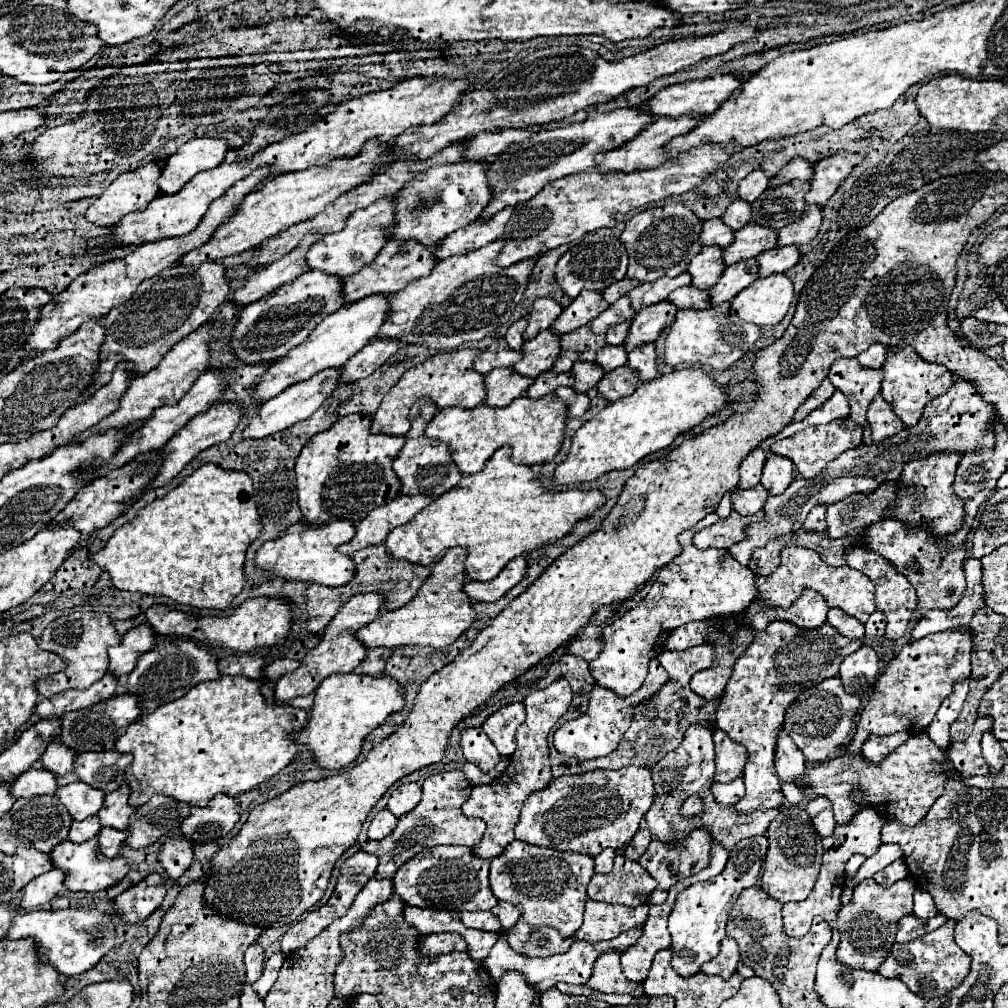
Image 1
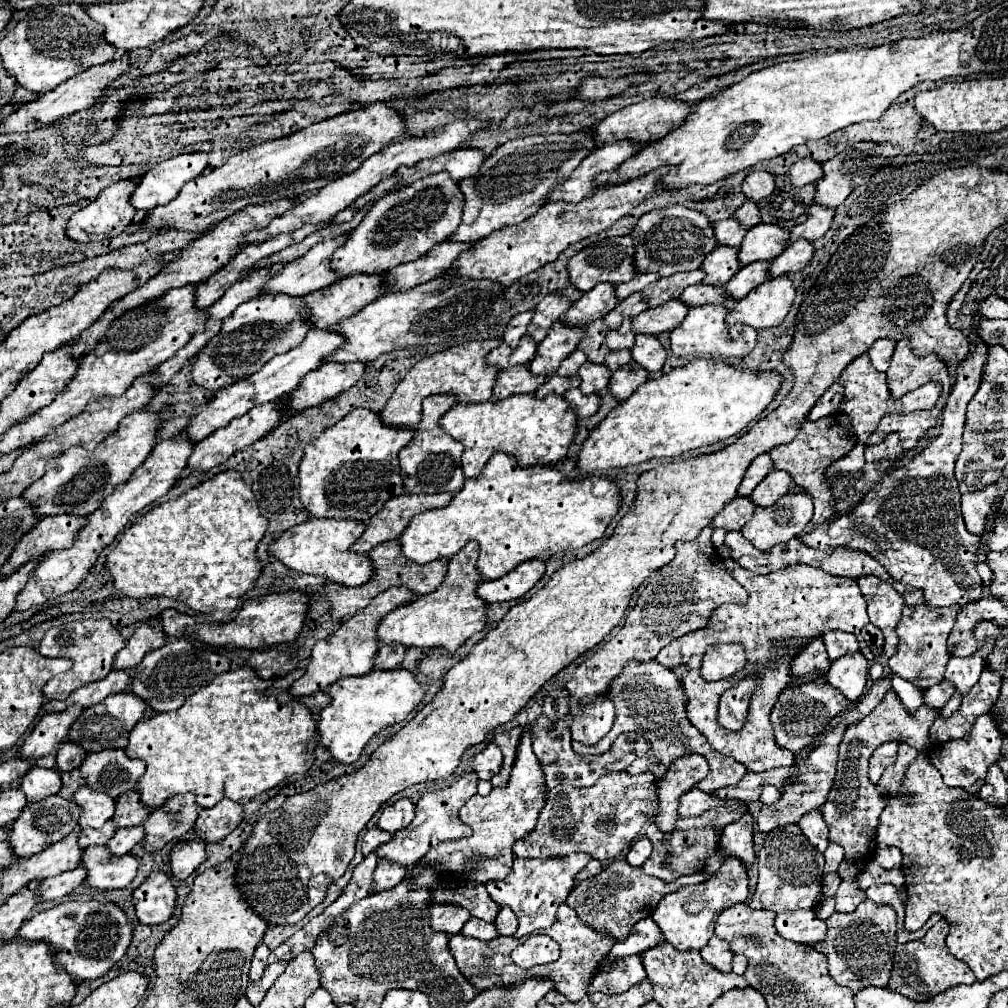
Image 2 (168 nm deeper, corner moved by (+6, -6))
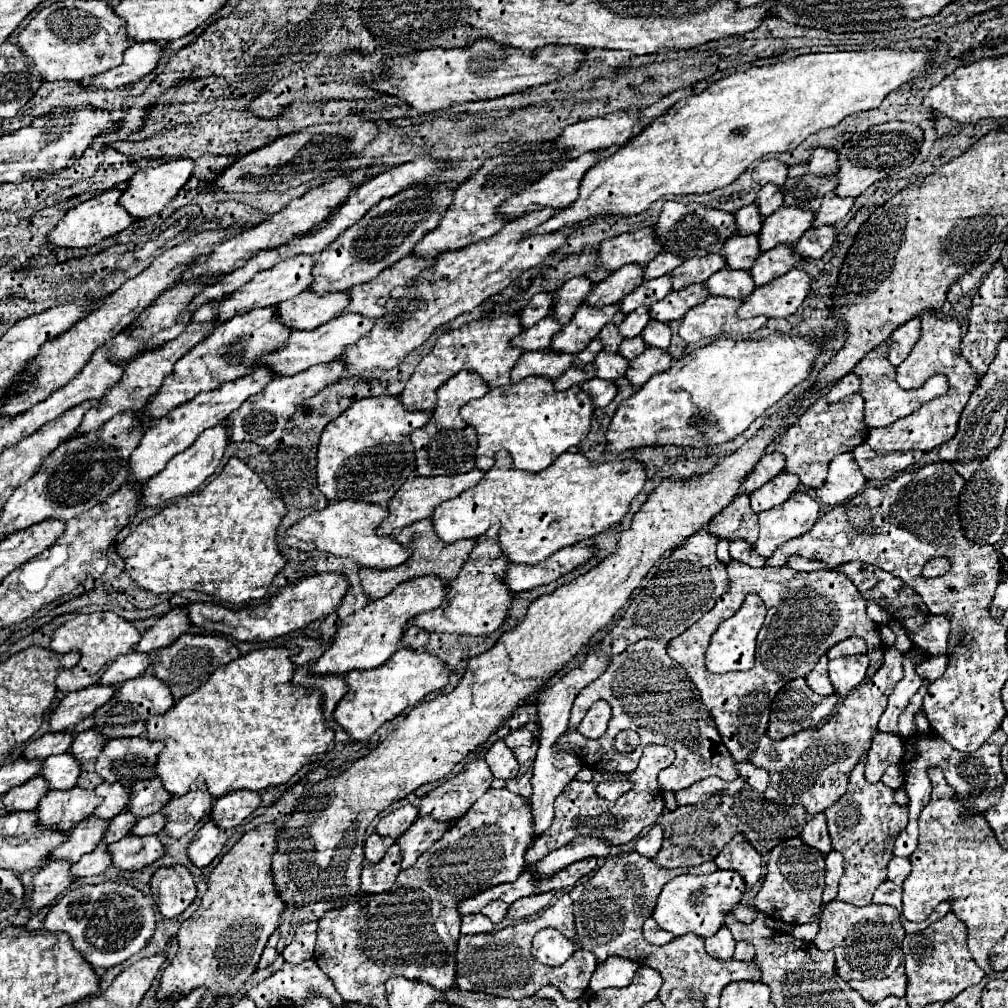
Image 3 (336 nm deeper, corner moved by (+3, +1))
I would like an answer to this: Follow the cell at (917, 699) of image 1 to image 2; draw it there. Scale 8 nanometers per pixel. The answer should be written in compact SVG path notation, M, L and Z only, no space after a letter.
M888 691L888 695L884 695L884 699L870 711L868 717L860 719L860 723L856 723L852 727L846 727L846 731L844 731L844 739L842 739L840 751L838 751L836 779L834 779L832 791L828 795L828 801L820 809L828 823L828 829L830 829L830 841L842 845L846 851L846 859L838 869L838 875L842 877L844 883L840 883L840 887L834 895L836 911L840 911L840 913L852 913L860 905L860 901L866 899L866 893L856 887L854 877L856 877L856 873L860 873L860 869L866 865L866 861L872 859L870 853L874 853L874 851L870 851L870 849L876 849L874 837L876 837L878 817L888 803L876 791L876 785L872 785L868 779L870 755L874 753L874 749L878 749L886 741L908 743L908 745L916 747L922 755L928 753L928 747L932 745L930 727L932 727L936 715L938 715L938 711L932 711L932 707L928 707L926 703L922 703L922 707L918 707L914 713L910 713L898 695L894 691Z

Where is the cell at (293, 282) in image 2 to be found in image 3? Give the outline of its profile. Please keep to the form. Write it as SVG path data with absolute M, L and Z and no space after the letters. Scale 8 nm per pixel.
M299 254L299 256L293 256L293 258L287 258L287 260L279 262L277 266L273 266L273 268L269 268L269 270L263 270L263 272L255 274L251 282L247 282L243 288L237 288L231 296L227 296L225 302L219 304L215 328L217 328L217 324L223 324L223 322L231 320L231 316L249 312L249 310L253 310L253 308L277 306L279 302L283 302L283 300L287 300L287 298L293 298L293 296L297 296L299 292L307 290L307 288L311 286L311 282L313 282L311 270L313 270L313 258L307 256L307 254Z

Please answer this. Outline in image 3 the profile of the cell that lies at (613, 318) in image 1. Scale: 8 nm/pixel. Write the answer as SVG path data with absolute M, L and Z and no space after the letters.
M661 276L655 280L645 280L639 288L635 288L629 296L625 296L625 300L621 302L621 310L625 314L633 312L639 306L651 306L655 302L659 302L661 298L665 298L671 292L671 276Z

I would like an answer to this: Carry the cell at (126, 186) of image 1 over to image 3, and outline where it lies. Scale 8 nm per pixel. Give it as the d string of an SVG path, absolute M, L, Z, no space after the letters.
M111 188L111 190L101 192L99 196L95 196L91 200L85 200L85 202L77 204L49 232L47 240L51 244L55 244L55 246L61 246L61 248L89 248L89 246L95 246L101 240L109 238L109 236L119 234L121 230L125 230L133 222L133 218L129 216L129 212L123 206L119 206L119 196L121 196L121 192Z

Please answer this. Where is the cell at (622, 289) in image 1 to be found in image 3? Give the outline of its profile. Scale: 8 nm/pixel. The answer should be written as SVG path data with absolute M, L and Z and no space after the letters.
M661 252L657 258L653 258L643 270L645 270L645 280L653 280L659 278L663 274L673 272L677 266L683 264L683 258L679 256L671 256L671 252Z

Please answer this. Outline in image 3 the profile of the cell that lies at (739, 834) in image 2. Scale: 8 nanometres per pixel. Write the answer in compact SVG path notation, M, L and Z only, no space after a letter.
M741 834L733 836L733 840L715 858L715 864L721 870L737 870L743 876L747 890L751 890L763 876L761 854L751 848L751 844Z

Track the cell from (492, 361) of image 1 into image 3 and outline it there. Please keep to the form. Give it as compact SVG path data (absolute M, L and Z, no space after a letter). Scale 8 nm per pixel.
M543 318L541 322L537 322L531 328L525 328L519 336L515 336L511 340L513 346L521 348L521 350L547 350L551 346L551 338L561 330L561 324L555 324L555 320Z

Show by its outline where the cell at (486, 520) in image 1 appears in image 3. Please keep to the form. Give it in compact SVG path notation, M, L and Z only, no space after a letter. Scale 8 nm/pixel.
M499 450L493 468L485 472L477 486L437 506L433 526L437 536L451 544L461 538L477 538L489 526L501 524L503 556L513 564L539 564L553 552L617 524L629 512L629 504L641 492L645 480L645 466L639 460L599 464L587 460L581 452L565 452L549 468L533 474L517 470L511 464L511 454Z

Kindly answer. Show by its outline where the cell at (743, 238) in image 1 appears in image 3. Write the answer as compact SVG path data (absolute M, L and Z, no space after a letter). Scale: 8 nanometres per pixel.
M783 206L775 214L767 216L759 232L761 250L775 248L777 244L795 244L805 230L811 228L815 220L813 210L803 210L795 206Z

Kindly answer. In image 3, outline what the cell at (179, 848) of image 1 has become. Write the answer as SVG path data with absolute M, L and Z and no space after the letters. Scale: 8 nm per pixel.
M207 822L207 824L199 830L197 838L187 846L187 856L189 856L189 860L191 860L195 866L199 866L199 868L211 864L211 862L221 854L227 838L229 838L229 836L227 836L225 830L217 828L215 822Z

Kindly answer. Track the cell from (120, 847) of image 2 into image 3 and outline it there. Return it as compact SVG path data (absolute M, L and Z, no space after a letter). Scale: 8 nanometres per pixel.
M157 812L153 816L147 816L147 818L141 818L137 824L135 824L135 830L133 834L139 834L139 836L145 836L145 834L159 834L167 824L167 818Z

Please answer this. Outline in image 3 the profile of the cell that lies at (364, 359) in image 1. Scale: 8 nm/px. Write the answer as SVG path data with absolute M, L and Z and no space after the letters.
M335 360L329 364L317 364L307 368L305 372L299 372L295 376L281 376L271 380L271 384L267 388L263 388L263 392L257 392L255 396L247 398L239 410L235 410L231 416L227 416L227 434L229 434L229 442L255 442L261 446L271 446L273 442L279 440L287 420L295 414L297 406L315 396L317 392L321 392L323 388L335 384L341 374L345 370L345 364Z

